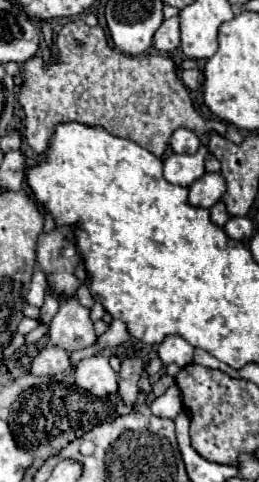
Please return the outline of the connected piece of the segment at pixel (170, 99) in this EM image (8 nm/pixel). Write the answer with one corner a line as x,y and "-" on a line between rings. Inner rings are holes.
81,19
69,21
61,27
57,49
61,63
49,65
39,81
25,79
19,93
19,103
25,111
27,143
35,153
45,155
55,127
71,121
89,127
103,127
115,137
135,141
155,157
165,155
169,139
179,127
191,129
197,135
214,131
227,137
225,133
229,124
206,120
197,113
171,57
151,53
139,57
125,55
109,45
107,33
99,25
89,27
-
77,43
83,45
79,47

